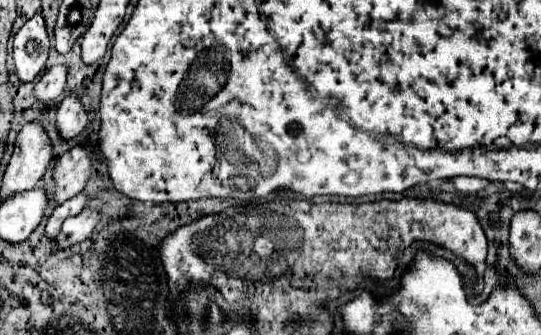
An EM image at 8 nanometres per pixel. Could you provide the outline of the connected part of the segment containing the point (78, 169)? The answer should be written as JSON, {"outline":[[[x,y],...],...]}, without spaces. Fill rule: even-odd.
{"outline":[[[74,146],[72,150],[68,150],[58,158],[52,172],[56,206],[84,190],[84,184],[90,178],[90,170],[92,162],[84,146]]]}

